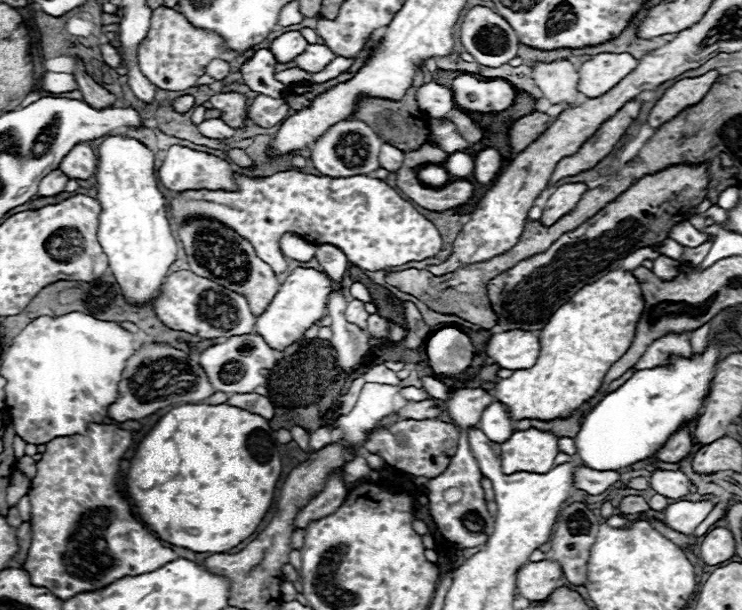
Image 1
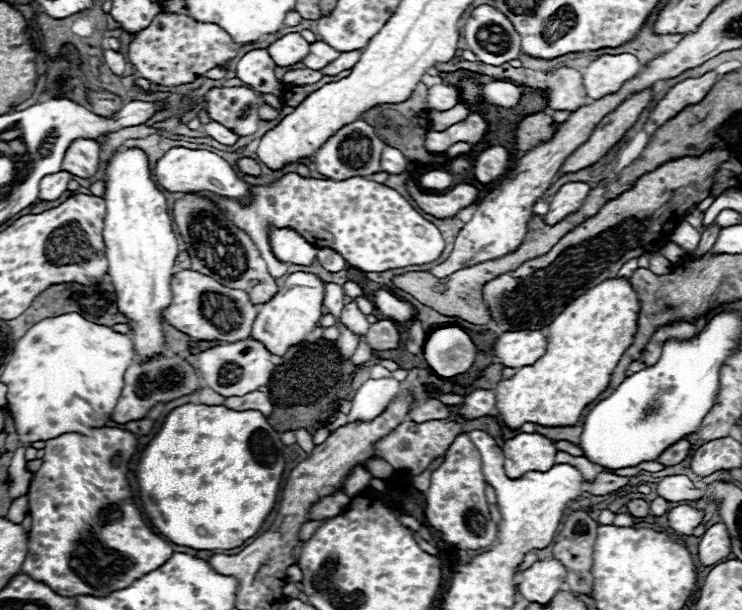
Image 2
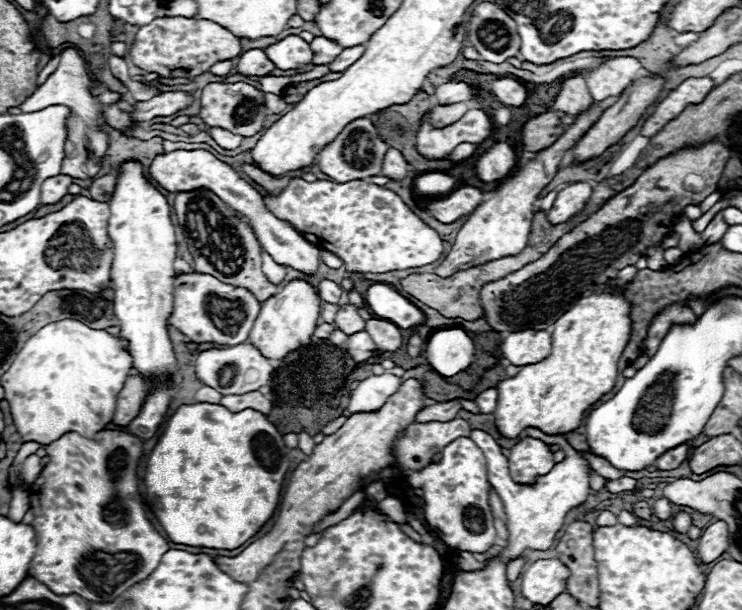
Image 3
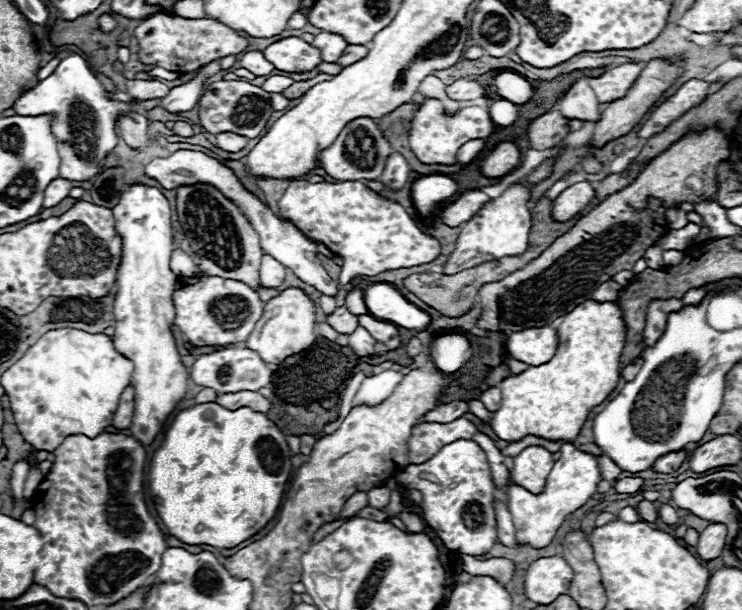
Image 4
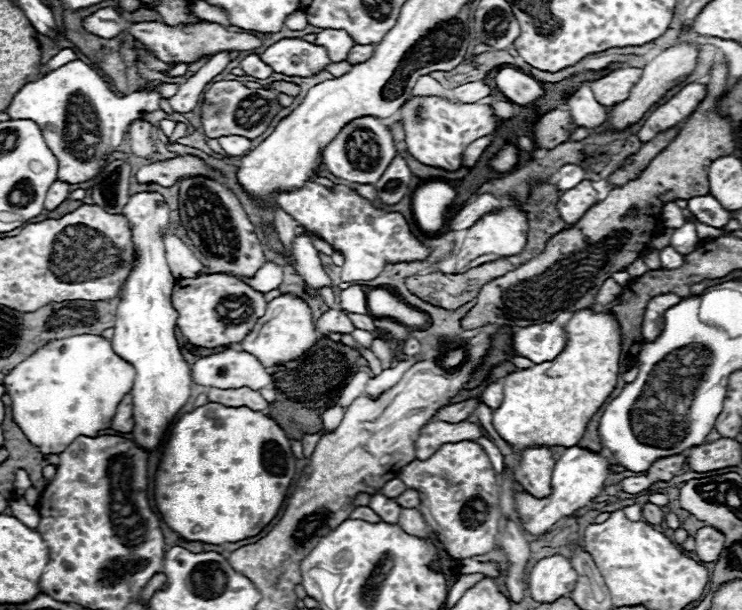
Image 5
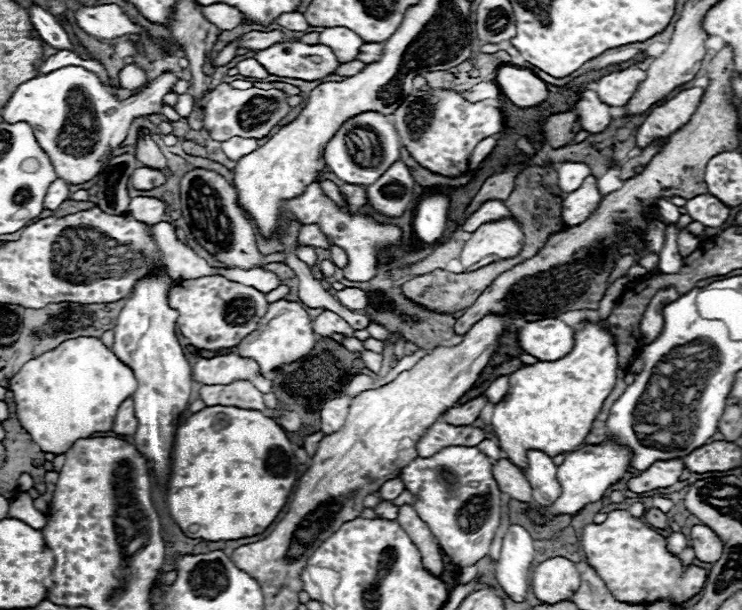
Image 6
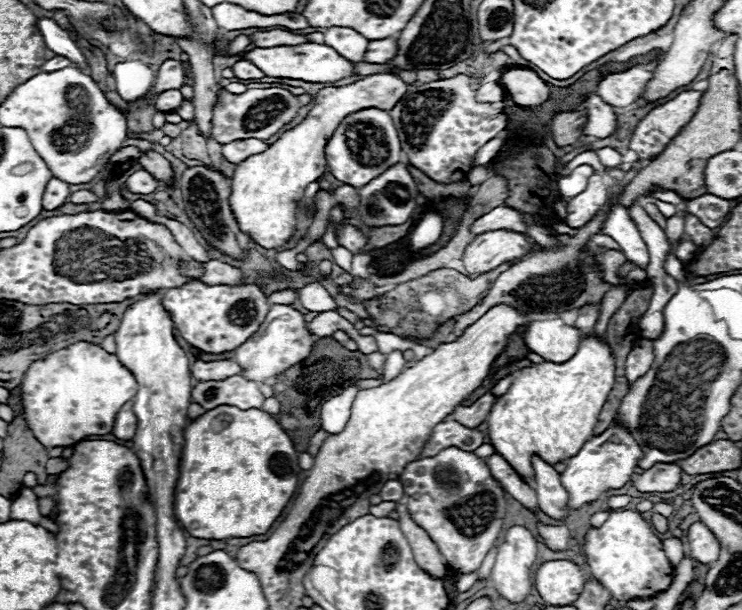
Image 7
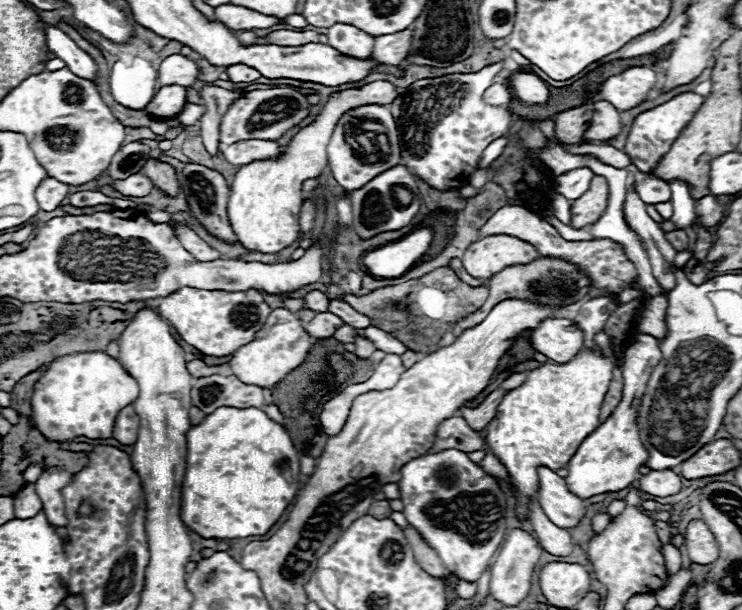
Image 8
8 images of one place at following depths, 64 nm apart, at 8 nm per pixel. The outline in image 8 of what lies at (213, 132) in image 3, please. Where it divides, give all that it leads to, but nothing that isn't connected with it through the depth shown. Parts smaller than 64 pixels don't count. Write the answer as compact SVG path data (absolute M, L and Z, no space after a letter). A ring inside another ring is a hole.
M242 140L226 146L224 158L234 166L250 164L250 160L270 160L270 156L282 154L282 144L274 140Z

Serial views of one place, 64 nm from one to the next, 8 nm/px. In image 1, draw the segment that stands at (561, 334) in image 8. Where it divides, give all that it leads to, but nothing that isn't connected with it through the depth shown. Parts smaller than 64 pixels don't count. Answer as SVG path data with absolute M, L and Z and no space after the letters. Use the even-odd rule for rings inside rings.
M508 330L492 334L486 346L486 354L500 366L508 370L530 368L540 356L540 340L536 332Z

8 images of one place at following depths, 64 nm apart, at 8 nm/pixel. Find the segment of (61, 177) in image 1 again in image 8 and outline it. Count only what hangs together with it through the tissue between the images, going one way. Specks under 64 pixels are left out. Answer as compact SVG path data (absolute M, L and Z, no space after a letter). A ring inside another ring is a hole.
M48 176L46 180L42 180L42 184L36 188L36 200L38 200L38 206L40 210L56 210L62 200L68 196L68 184L62 184L58 180L54 180L52 176Z

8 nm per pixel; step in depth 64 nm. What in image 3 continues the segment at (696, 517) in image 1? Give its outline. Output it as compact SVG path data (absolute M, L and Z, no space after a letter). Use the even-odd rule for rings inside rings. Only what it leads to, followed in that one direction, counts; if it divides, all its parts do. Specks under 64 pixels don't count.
M678 512L678 514L672 518L672 524L674 524L674 530L676 530L676 532L688 532L688 528L692 526L692 520L690 520L688 514Z

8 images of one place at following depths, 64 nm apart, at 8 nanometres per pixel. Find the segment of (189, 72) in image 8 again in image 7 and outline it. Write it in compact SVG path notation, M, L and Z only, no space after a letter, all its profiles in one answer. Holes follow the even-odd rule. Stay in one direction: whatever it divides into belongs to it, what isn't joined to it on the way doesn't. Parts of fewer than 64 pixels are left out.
M166 60L160 70L158 70L158 78L154 80L154 88L150 94L160 94L166 88L180 88L182 84L186 84L188 76L186 76L186 64L178 62L178 60Z

